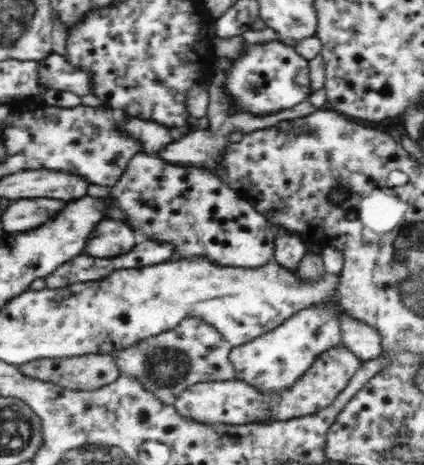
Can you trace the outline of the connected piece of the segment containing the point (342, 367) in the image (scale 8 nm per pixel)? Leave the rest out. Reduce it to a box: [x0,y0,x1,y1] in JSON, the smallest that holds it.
[174,342,361,425]

